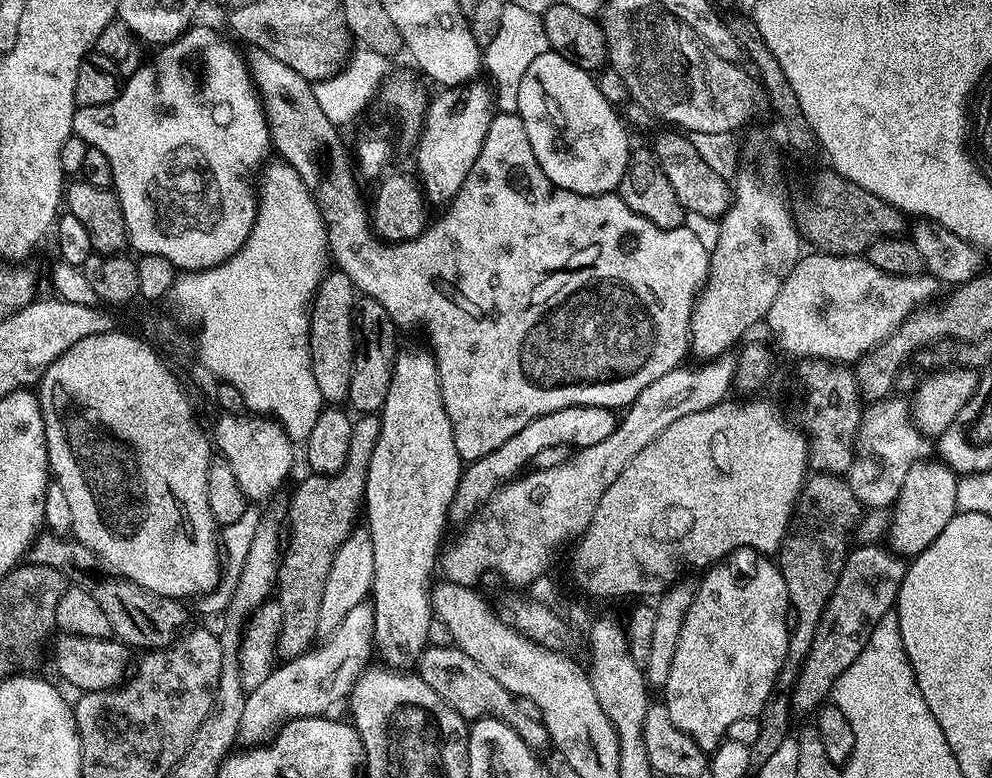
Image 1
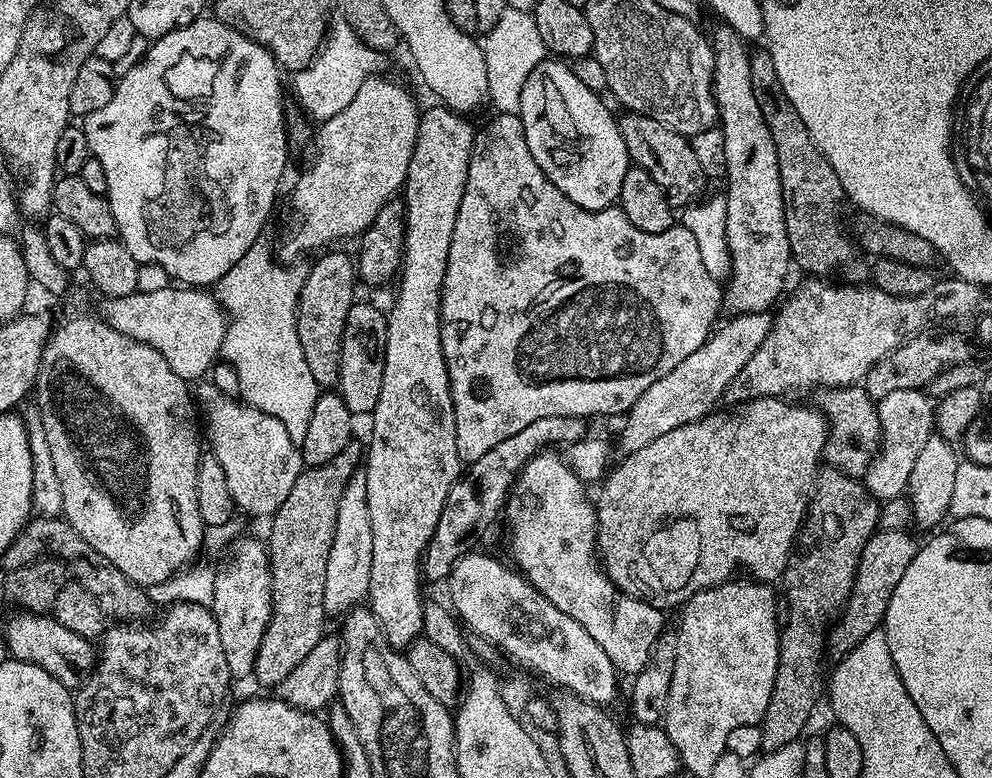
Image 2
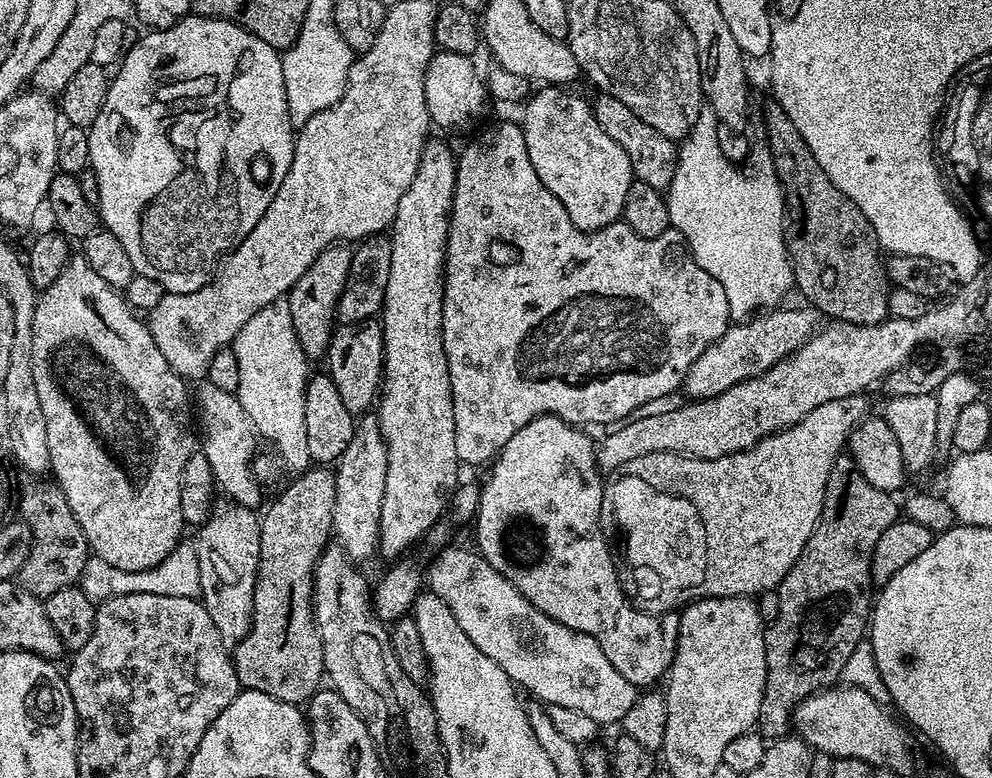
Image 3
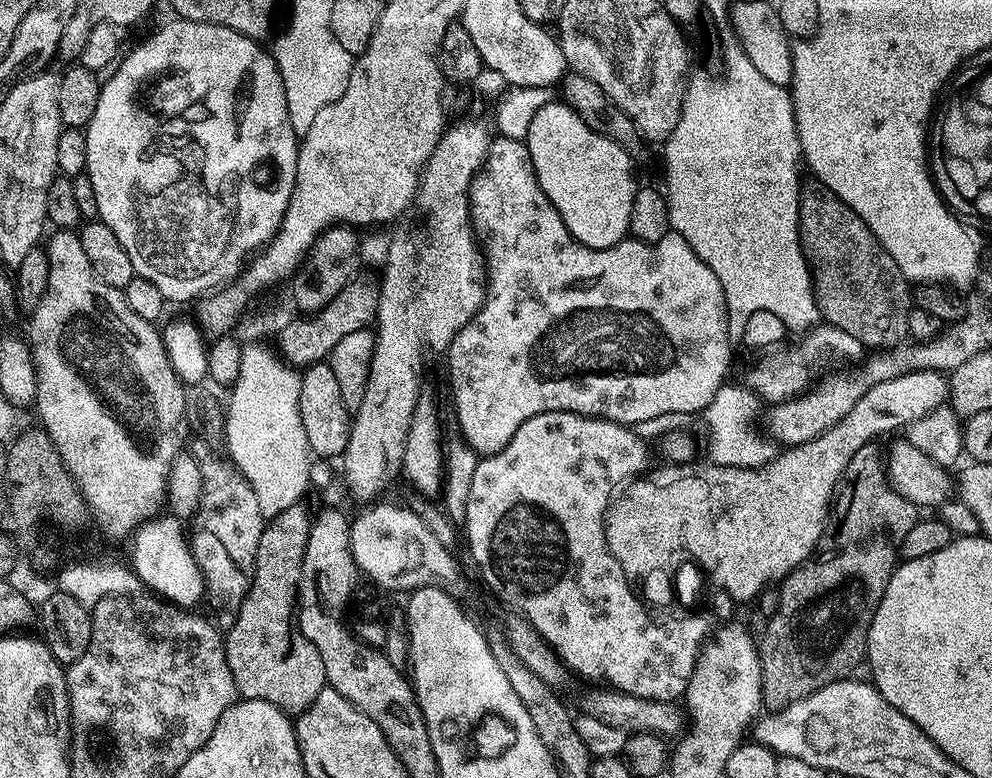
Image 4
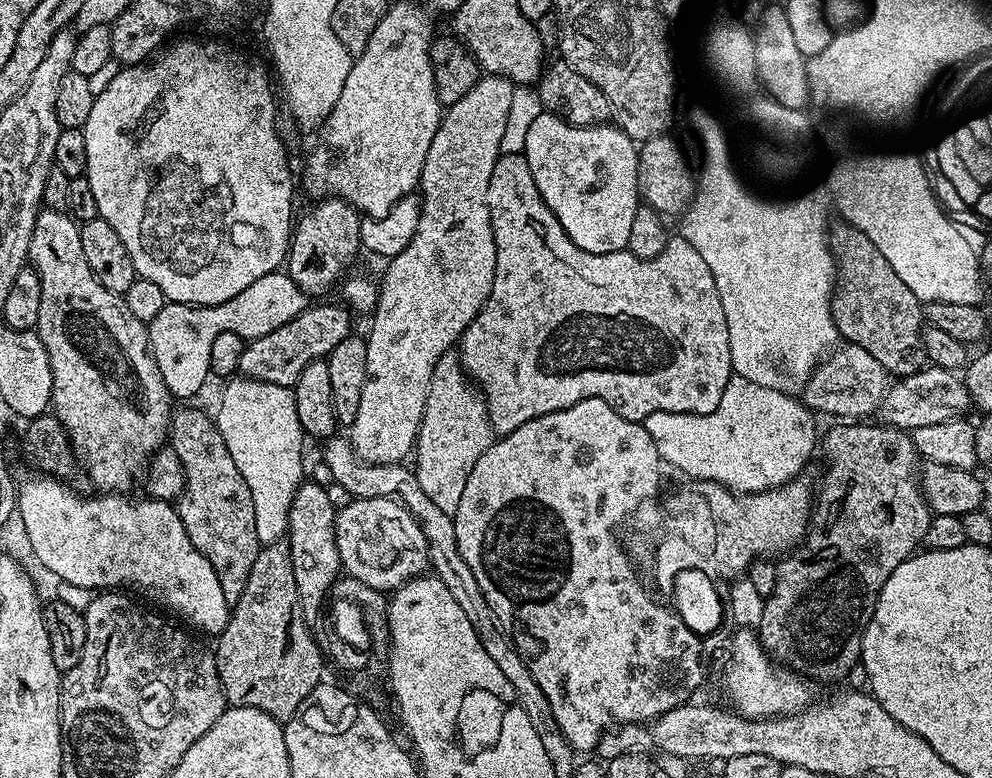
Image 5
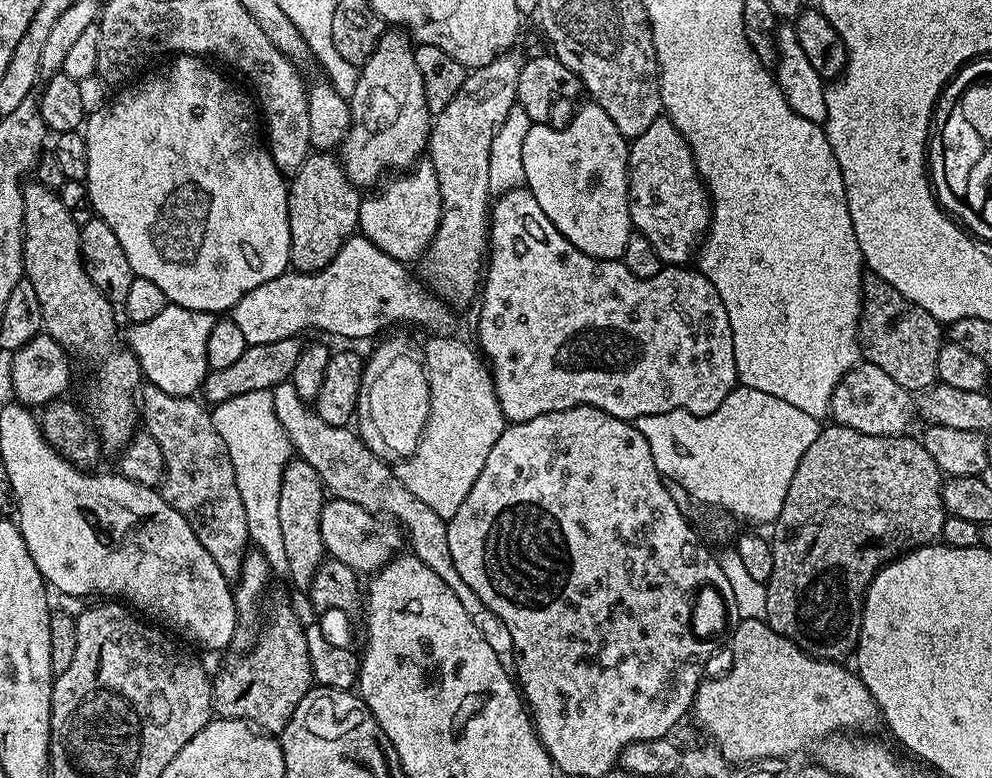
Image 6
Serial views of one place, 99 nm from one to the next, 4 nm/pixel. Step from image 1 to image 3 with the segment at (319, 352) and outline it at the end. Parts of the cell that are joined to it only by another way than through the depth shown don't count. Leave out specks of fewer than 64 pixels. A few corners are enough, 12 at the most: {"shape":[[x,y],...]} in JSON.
{"shape":[[332,244],[286,297],[301,346],[332,341],[353,249]]}

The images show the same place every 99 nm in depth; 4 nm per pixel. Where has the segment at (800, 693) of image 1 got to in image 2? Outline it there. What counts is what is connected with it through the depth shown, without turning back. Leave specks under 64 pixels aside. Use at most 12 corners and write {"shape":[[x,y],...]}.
{"shape":[[908,530],[866,542],[826,652],[850,654],[883,625],[890,598],[914,562]]}

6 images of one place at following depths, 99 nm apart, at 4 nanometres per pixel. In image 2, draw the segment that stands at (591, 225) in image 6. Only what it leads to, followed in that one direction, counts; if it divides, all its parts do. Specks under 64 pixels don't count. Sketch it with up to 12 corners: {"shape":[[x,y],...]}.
{"shape":[[545,58],[518,113],[542,174],[591,212],[630,167],[617,117]]}

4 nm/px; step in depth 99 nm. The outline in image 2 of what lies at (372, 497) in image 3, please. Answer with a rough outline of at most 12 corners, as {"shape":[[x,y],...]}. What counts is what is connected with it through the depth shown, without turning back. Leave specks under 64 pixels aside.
{"shape":[[366,478],[342,490],[326,562],[325,613],[367,597],[374,530]]}

